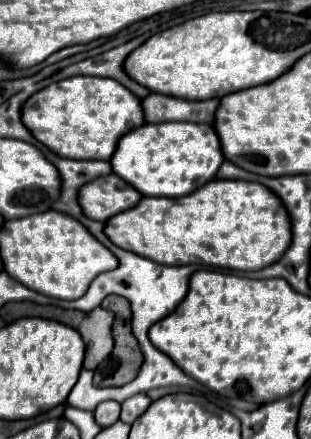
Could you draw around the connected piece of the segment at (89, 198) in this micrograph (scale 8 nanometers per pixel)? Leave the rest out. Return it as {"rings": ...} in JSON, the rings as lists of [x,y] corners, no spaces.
{"rings":[[[116,174],[100,176],[78,190],[78,204],[90,220],[106,222],[110,216],[134,208],[142,194]]]}

